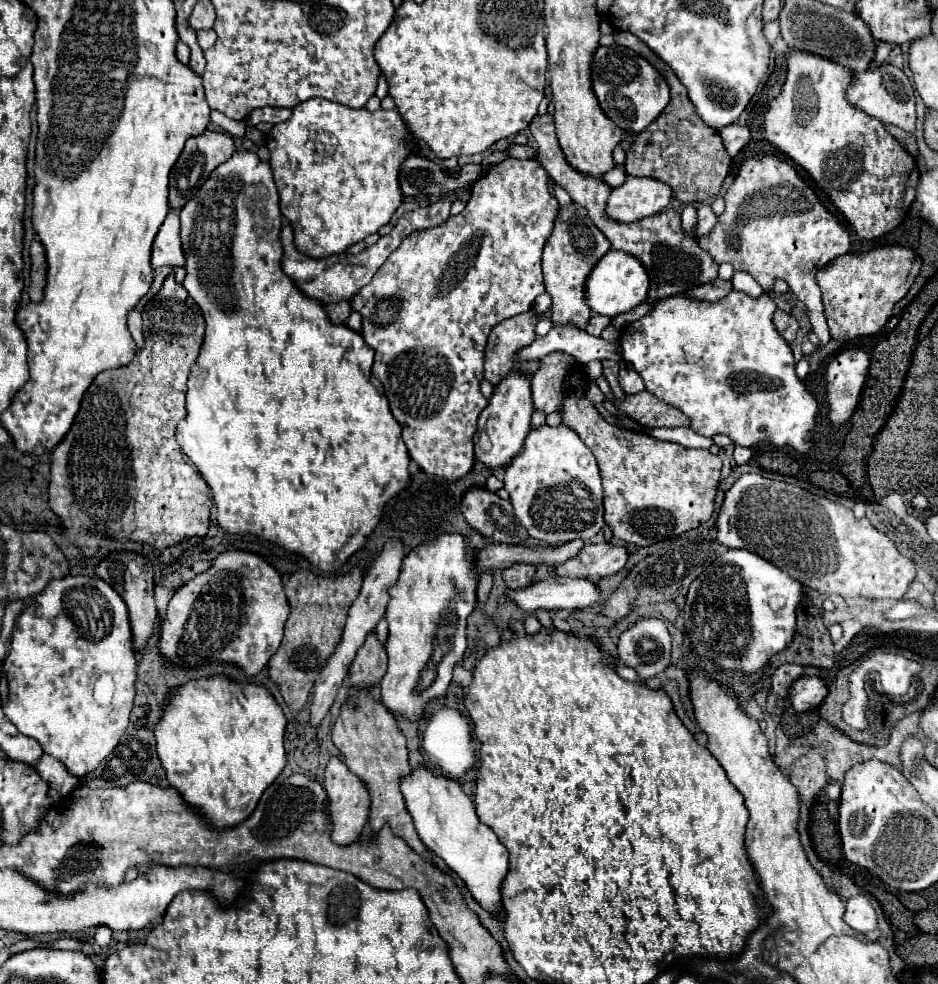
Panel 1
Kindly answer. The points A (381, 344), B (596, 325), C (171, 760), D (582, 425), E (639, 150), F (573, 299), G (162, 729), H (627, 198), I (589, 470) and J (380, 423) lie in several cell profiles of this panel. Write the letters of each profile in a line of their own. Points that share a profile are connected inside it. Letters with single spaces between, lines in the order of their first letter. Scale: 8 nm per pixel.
A
B
C G
D
E
F
H
I
J

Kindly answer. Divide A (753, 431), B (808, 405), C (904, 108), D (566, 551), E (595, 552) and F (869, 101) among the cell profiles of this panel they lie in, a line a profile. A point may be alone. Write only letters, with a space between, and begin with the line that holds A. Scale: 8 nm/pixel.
A B
C F
D
E

